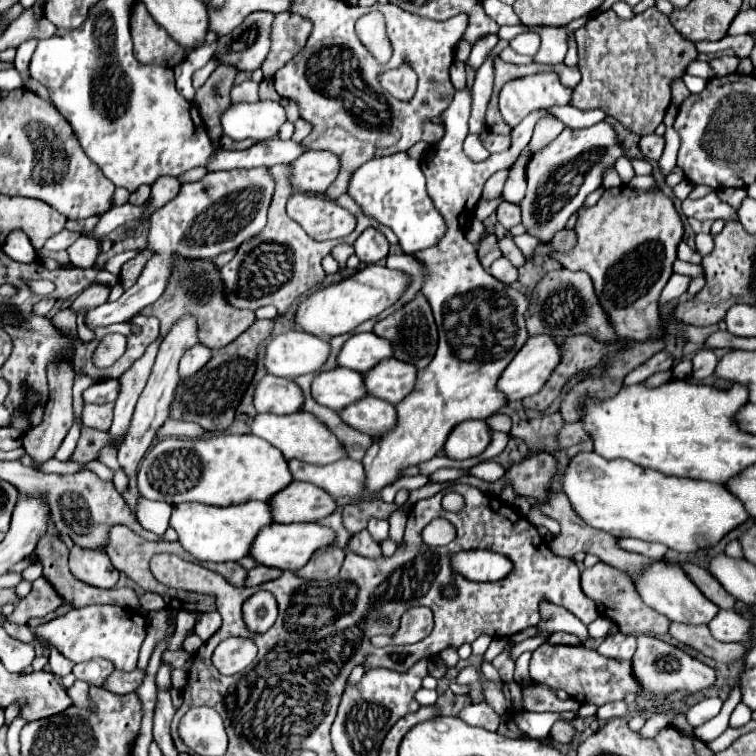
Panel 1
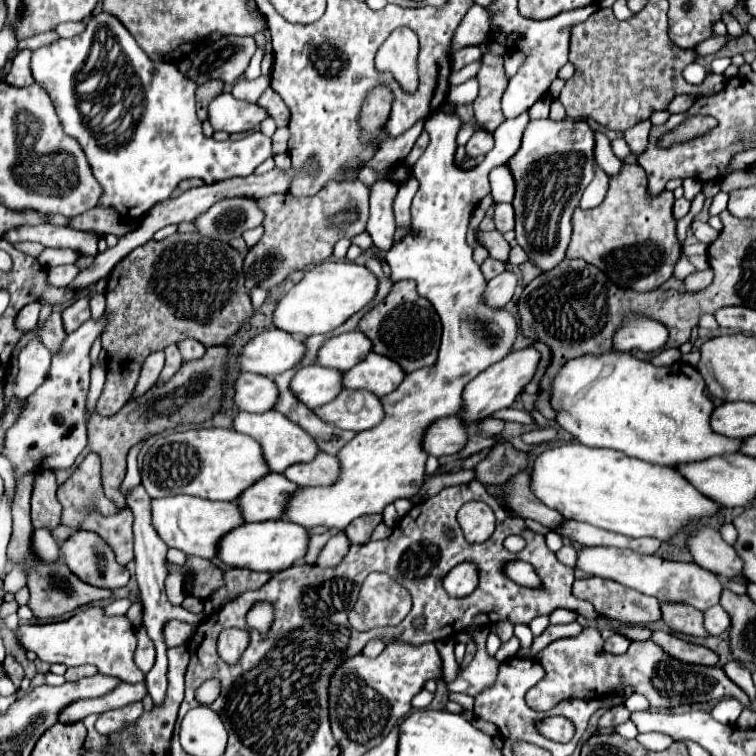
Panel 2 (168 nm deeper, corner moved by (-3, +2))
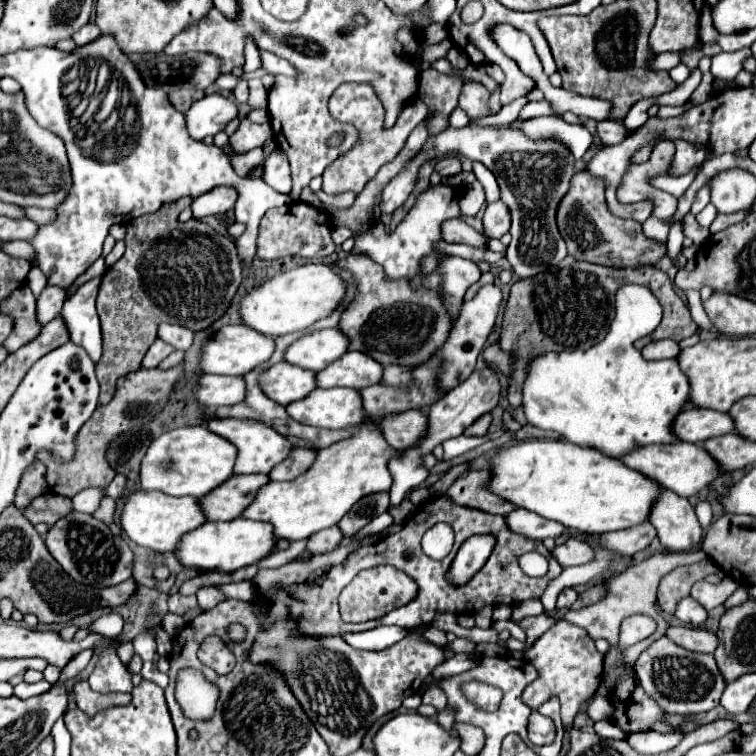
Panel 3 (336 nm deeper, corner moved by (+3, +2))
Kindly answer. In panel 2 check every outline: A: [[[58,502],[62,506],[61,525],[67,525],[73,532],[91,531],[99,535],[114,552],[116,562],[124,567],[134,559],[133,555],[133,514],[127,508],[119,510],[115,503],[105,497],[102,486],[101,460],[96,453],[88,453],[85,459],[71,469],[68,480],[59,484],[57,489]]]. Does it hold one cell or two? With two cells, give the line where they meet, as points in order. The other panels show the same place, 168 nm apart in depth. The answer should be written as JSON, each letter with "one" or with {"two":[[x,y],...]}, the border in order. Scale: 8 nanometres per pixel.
{"A":{"two":[[118,509],[112,515],[106,516],[92,511],[80,525],[81,529]]}}

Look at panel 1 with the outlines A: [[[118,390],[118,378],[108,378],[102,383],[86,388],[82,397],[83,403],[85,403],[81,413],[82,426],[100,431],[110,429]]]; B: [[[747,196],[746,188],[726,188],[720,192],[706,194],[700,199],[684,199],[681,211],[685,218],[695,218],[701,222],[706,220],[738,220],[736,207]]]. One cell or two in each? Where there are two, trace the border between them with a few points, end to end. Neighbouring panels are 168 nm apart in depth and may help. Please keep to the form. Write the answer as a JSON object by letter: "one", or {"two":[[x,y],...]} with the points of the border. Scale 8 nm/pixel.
{"A":{"two":[[113,402],[99,403],[85,404]]},"B":{"two":[[718,192],[717,195],[724,202],[735,208]]}}

